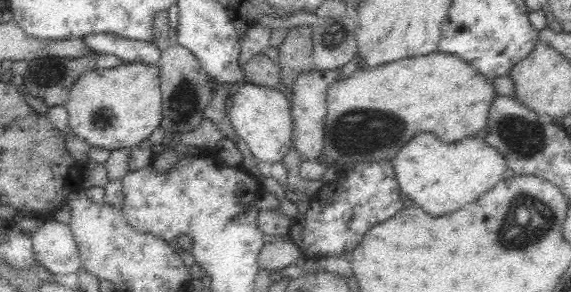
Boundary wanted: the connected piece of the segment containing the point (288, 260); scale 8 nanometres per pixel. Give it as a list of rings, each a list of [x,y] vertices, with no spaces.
[[[290,235],[278,236],[272,242],[266,240],[259,252],[259,268],[270,272],[277,272],[289,265],[299,263],[302,253]]]

